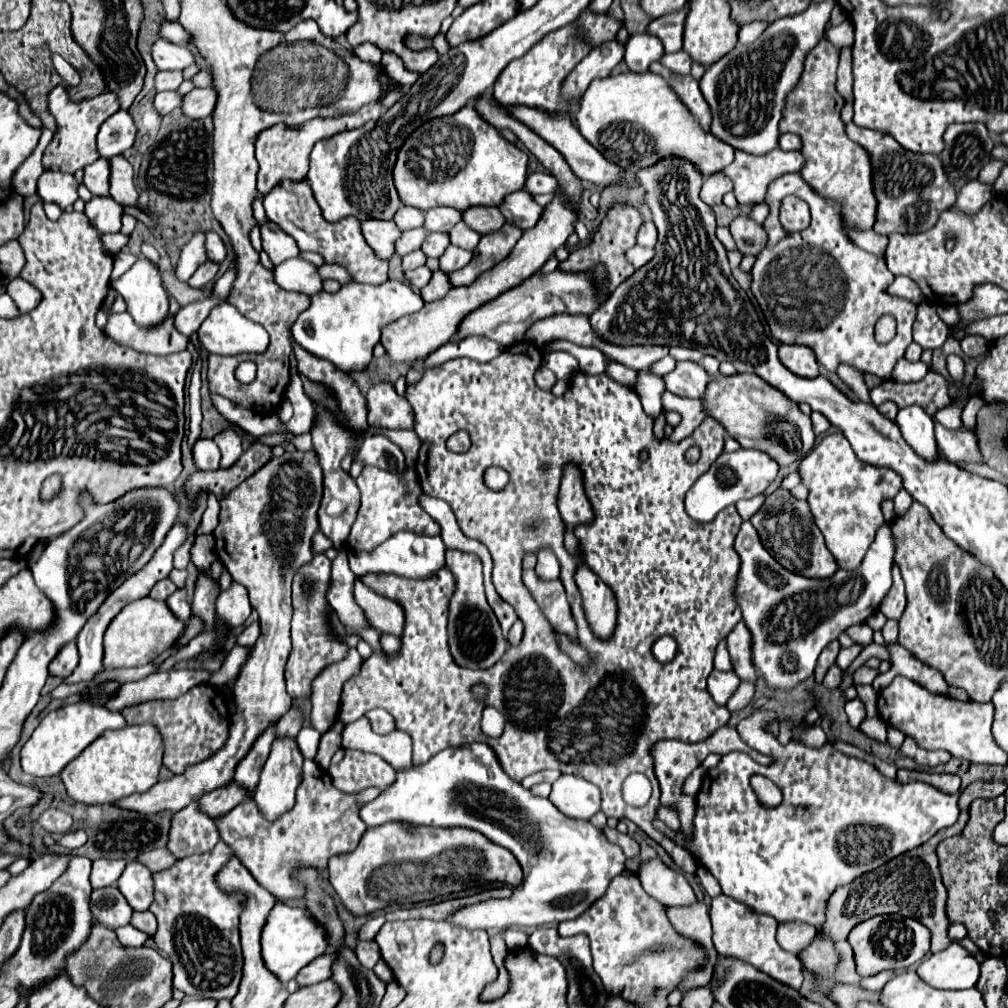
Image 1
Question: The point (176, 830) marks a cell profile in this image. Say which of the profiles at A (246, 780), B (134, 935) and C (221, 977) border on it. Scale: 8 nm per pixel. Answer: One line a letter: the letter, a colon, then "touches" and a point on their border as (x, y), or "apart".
A: apart
B: apart
C: touches (199, 853)

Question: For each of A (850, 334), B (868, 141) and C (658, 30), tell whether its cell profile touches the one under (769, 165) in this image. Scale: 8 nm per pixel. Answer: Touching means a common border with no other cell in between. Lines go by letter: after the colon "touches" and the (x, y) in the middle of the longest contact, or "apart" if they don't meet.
A: touches (776, 179)
B: apart
C: apart

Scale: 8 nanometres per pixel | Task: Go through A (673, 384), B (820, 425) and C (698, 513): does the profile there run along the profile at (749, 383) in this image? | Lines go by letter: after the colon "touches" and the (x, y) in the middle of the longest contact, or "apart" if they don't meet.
A: touches (706, 387)
B: touches (811, 425)
C: touches (765, 452)

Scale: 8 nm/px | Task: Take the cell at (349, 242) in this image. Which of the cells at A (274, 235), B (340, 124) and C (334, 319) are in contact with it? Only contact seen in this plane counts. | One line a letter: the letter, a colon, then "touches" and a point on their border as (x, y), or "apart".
A: touches (286, 233)
B: touches (281, 182)
C: touches (369, 283)

